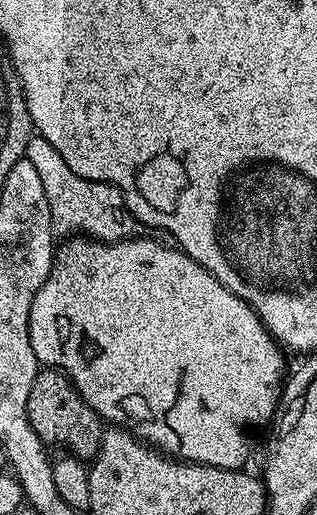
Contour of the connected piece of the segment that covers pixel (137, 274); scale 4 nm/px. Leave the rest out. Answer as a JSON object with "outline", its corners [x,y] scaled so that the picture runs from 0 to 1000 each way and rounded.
{"outline":[[[293,460],[221,464],[186,478],[170,491],[170,513],[95,602],[95,660],[101,685],[114,685],[136,715],[199,720],[233,744],[233,753],[265,771],[265,779],[338,823],[394,829],[413,845],[435,847],[451,860],[483,864],[514,883],[580,899],[640,899],[650,907],[691,907],[710,915],[763,911],[776,889],[801,876],[814,843],[842,835],[861,816],[877,779],[890,771],[896,730],[905,726],[905,691],[893,676],[852,650],[820,616],[744,569],[732,569],[656,522],[644,522],[606,499],[593,499],[558,478],[521,480],[486,464],[401,460],[369,468],[325,468]]]}

